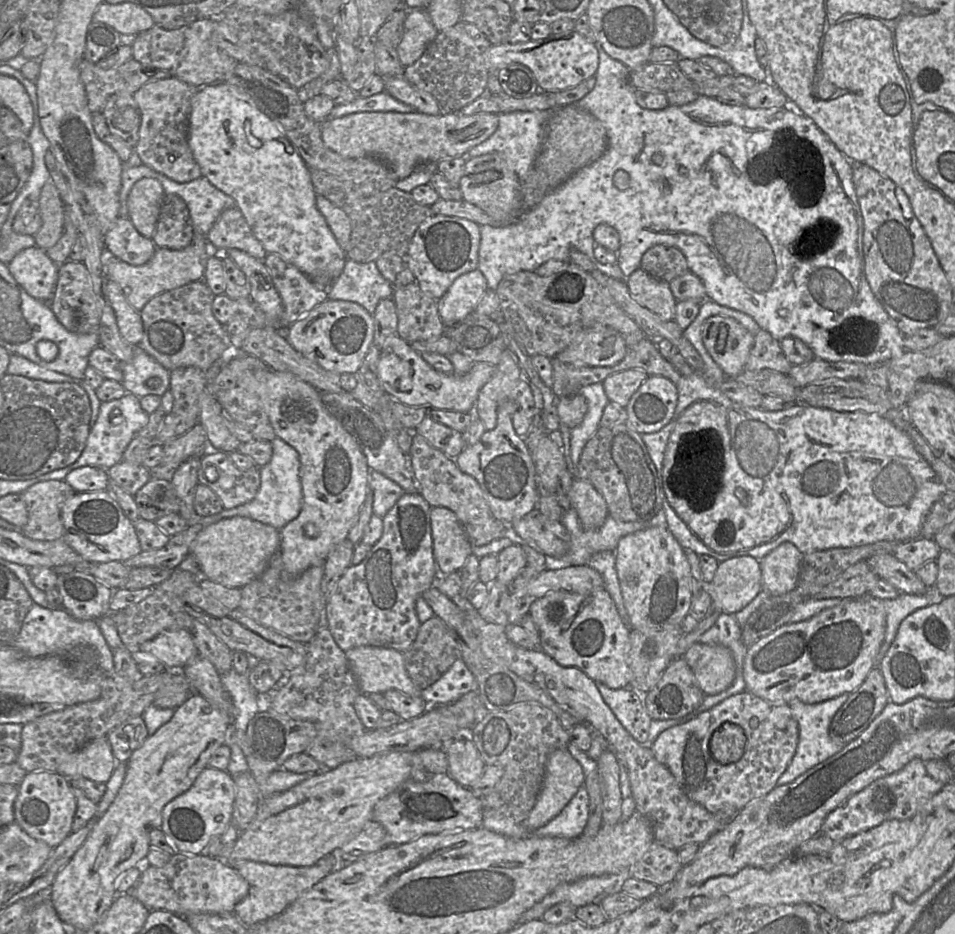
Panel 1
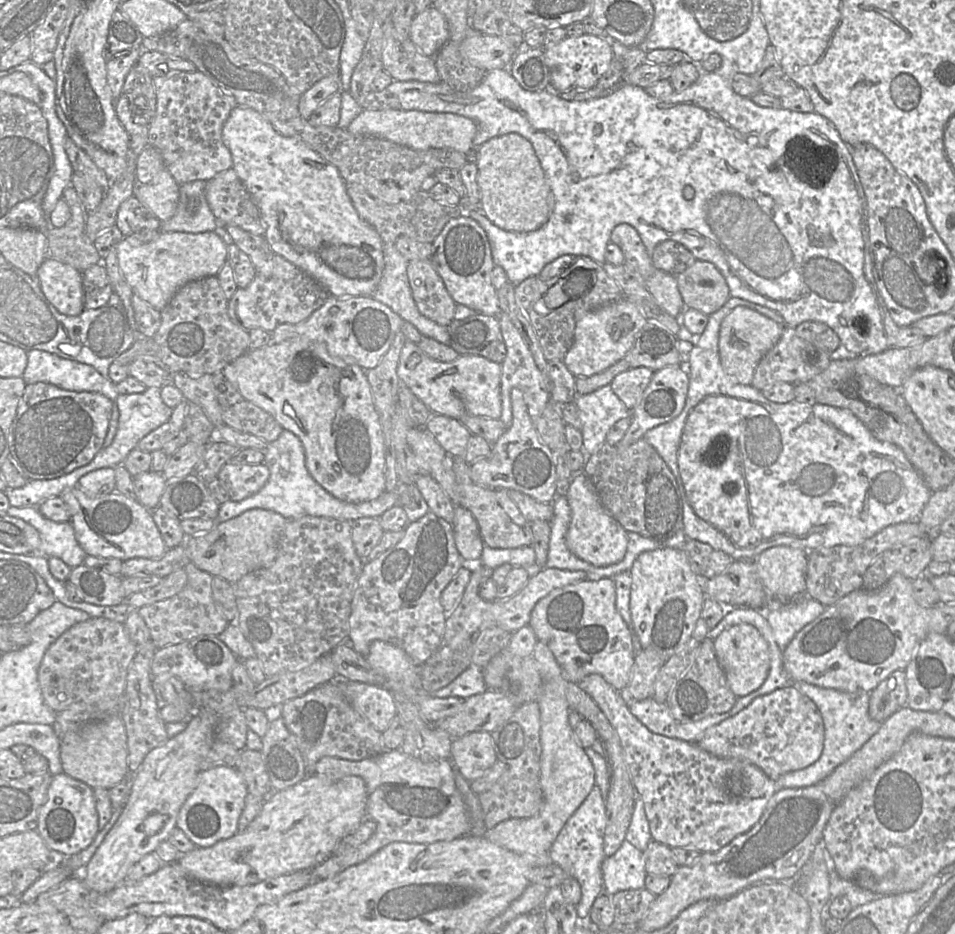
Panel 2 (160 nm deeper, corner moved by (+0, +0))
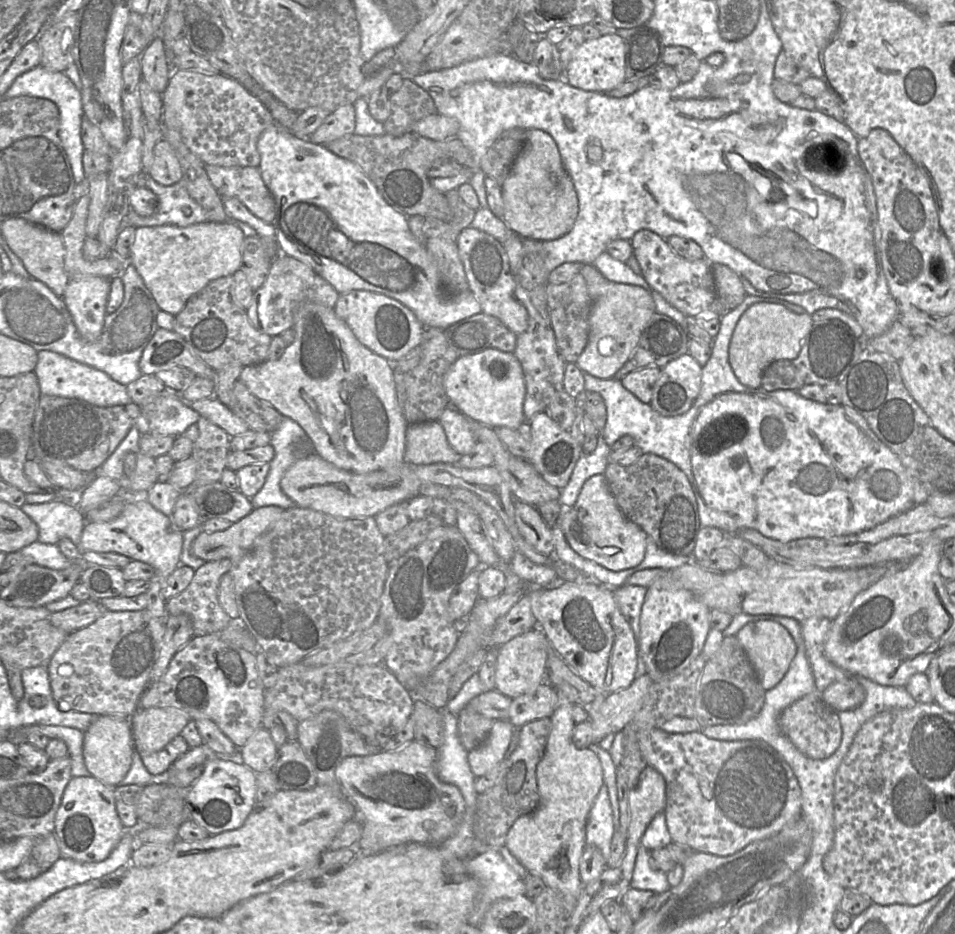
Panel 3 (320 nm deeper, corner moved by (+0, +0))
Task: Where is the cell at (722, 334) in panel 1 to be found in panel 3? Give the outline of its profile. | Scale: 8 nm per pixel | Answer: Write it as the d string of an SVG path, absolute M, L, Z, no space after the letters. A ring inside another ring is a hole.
M781 303L752 304L741 315L729 344L729 363L741 384L759 388L767 367L775 361L794 359L813 327L812 315L795 313Z

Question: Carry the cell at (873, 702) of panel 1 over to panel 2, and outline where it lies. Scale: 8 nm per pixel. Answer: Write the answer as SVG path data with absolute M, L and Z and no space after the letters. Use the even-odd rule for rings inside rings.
M904 670L892 672L870 692L869 716L884 722L898 709L907 706L907 687Z

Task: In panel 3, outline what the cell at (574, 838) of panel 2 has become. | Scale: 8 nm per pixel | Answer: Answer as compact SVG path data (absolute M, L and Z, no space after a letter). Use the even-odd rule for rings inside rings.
M603 784L588 815L586 824L587 846L598 847L607 861L610 857L614 832L615 826L609 792L607 786Z

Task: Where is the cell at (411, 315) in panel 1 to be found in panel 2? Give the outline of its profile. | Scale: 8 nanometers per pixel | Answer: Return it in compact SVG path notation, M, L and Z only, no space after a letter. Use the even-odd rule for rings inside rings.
M429 258L408 262L407 278L419 312L428 319L448 327L454 319L457 303L448 293Z

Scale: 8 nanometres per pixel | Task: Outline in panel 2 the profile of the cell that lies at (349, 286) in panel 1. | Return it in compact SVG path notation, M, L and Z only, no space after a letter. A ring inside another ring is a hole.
M395 243L384 245L385 268L372 298L388 306L404 321L412 324L422 336L450 345L448 327L423 316L412 297L407 278L408 262L397 251Z

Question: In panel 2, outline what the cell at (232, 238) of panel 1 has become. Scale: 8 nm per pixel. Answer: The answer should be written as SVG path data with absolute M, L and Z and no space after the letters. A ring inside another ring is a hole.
M234 169L220 172L206 183L206 197L218 225L224 227L235 225L252 234L265 235L265 224L260 210Z

